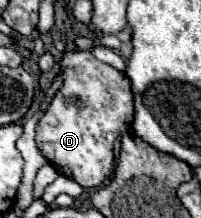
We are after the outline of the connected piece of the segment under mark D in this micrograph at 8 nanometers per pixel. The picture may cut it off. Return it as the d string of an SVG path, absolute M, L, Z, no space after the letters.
M91 51L63 53L57 75L61 75L63 85L51 99L49 109L41 115L41 121L35 133L37 149L61 175L77 181L81 187L85 189L101 187L105 179L109 177L113 163L115 163L113 143L133 123L133 95L129 91L131 87L129 77L125 73L119 73L117 69L111 69L111 65L103 65L101 61L97 61Z

